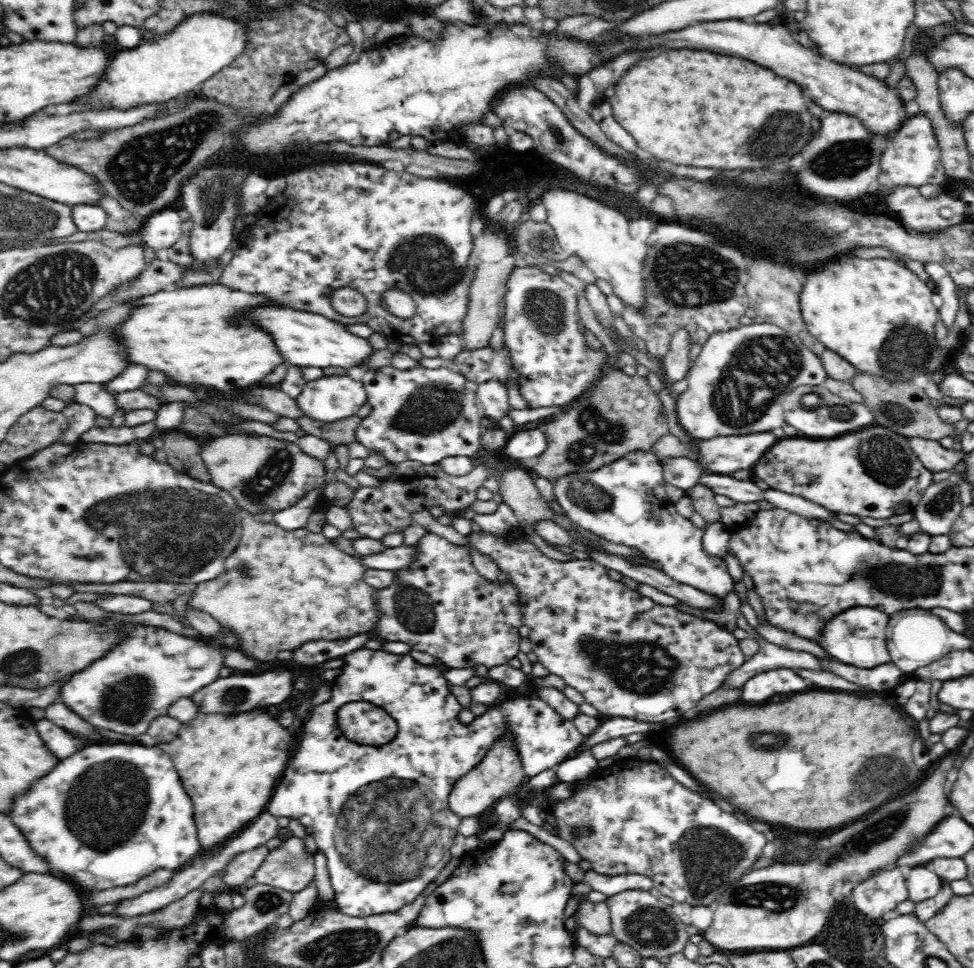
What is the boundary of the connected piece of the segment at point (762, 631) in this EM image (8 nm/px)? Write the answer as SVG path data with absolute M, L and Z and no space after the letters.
M768 622L766 625L759 625L757 632L769 643L786 647L787 649L809 652L814 656L820 656L820 658L830 658L830 660L834 660L832 655L828 654L826 649L822 648L819 644L808 639L796 637L796 635L792 635L792 633L788 633L788 631L778 629L770 625Z

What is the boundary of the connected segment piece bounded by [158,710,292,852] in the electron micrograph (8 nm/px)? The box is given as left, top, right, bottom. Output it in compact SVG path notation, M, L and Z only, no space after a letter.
M252 712L252 714L238 714L238 716L220 716L220 714L198 714L187 725L181 726L182 732L158 748L162 748L170 758L174 760L174 766L180 774L180 780L186 788L186 794L194 802L194 818L196 823L198 842L206 852L208 848L214 848L222 844L224 840L236 834L240 828L244 828L248 822L252 822L260 812L266 808L268 800L274 794L274 788L278 786L288 760L290 760L290 742L292 736L266 712Z

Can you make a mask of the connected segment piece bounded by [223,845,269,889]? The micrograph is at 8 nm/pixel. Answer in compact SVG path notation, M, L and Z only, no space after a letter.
M262 845L239 853L225 867L224 882L230 887L242 889L246 880L255 876L255 872L264 862L268 852L268 848Z

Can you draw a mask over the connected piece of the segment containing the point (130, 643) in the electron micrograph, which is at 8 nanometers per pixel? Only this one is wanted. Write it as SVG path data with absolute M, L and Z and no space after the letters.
M75 614L68 620L114 627L120 631L122 640L106 650L102 658L68 677L62 684L59 701L96 728L130 736L146 734L150 723L158 716L168 714L168 709L177 700L191 698L198 690L218 680L220 670L226 667L225 653L228 650L244 652L238 648L237 634L221 624L220 634L216 636L189 637L163 627L130 625L117 618L83 620Z

